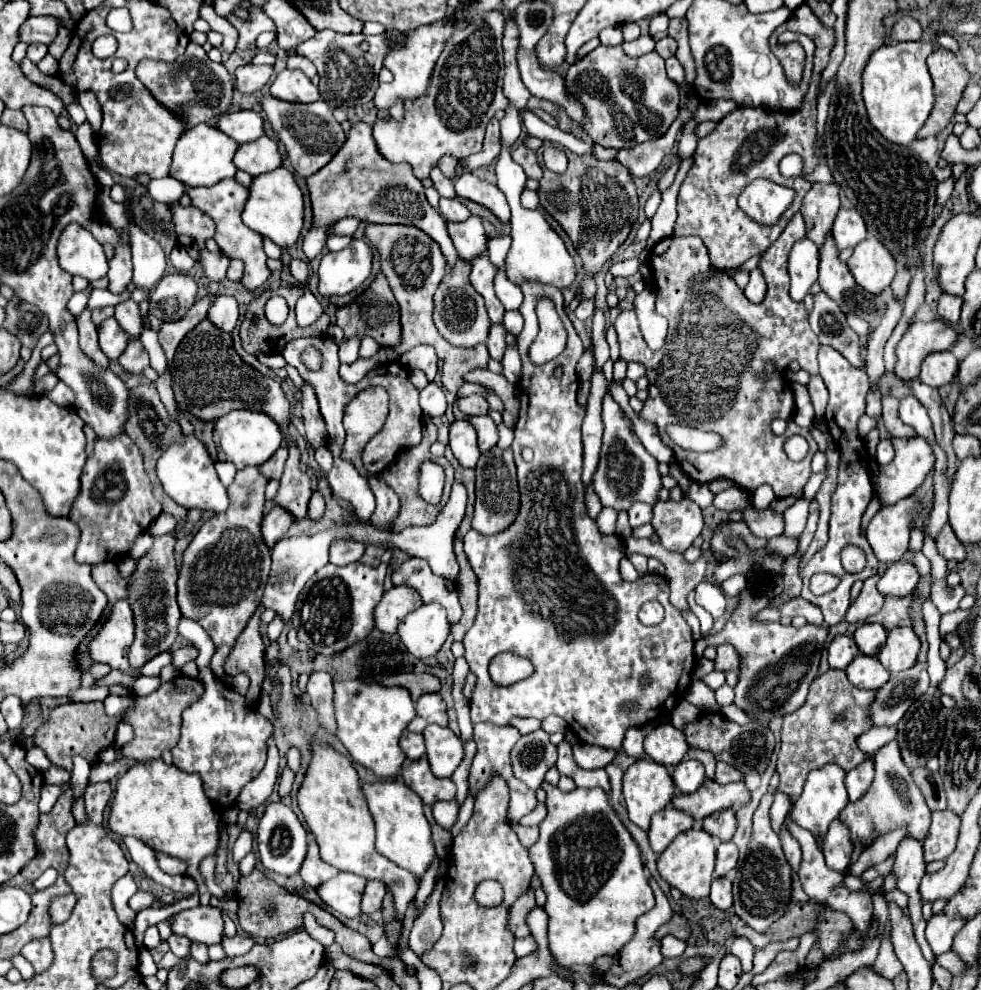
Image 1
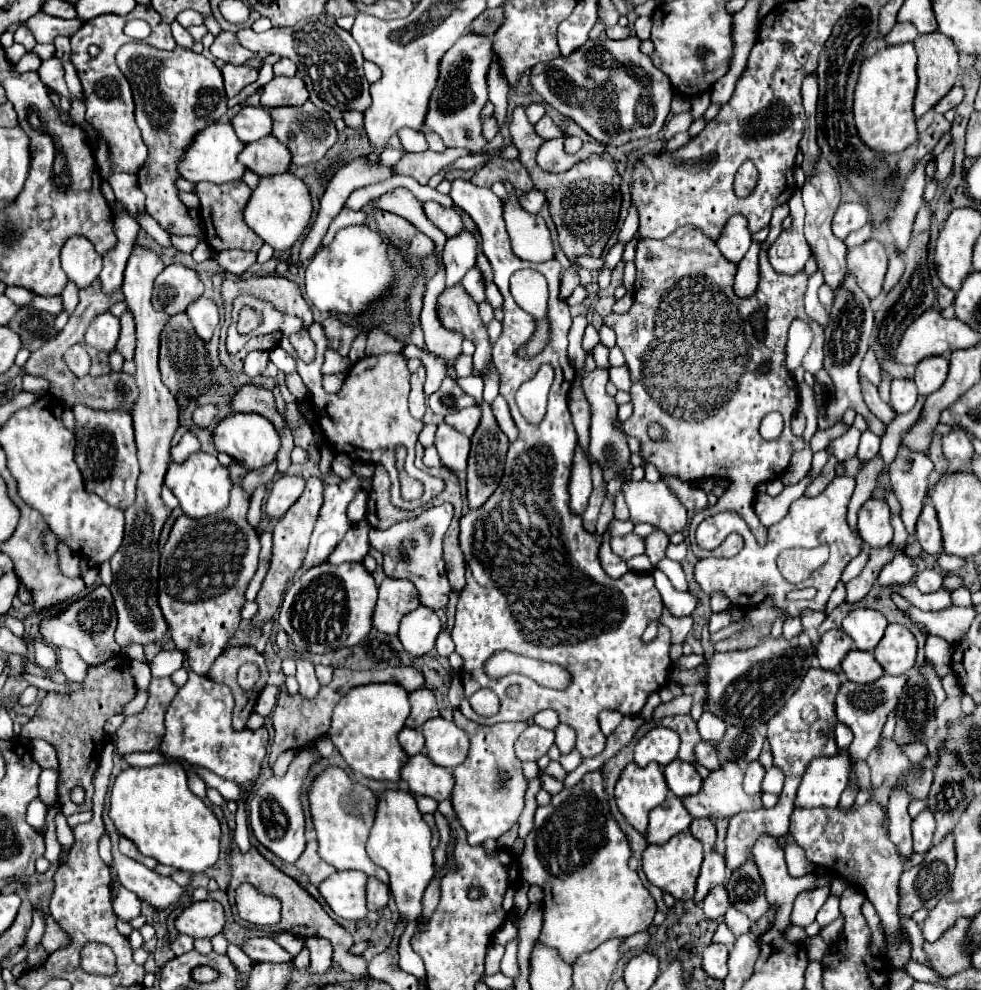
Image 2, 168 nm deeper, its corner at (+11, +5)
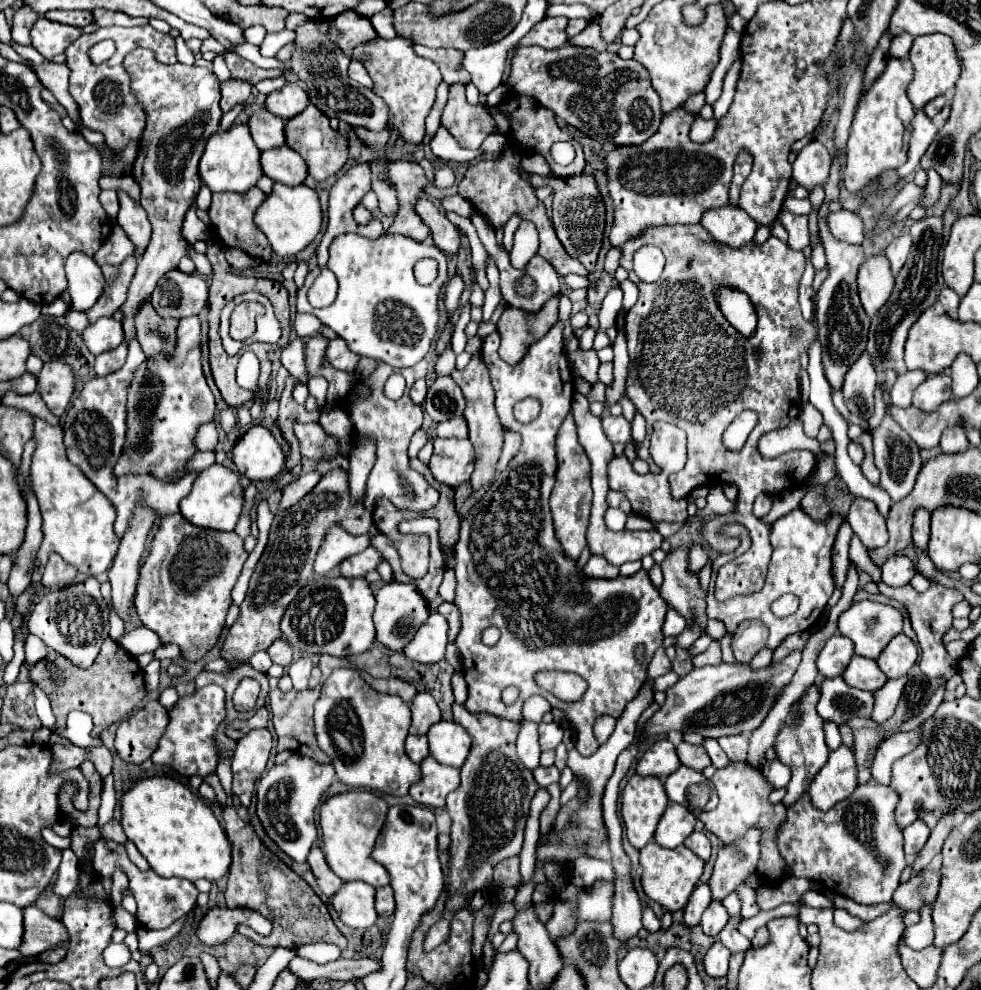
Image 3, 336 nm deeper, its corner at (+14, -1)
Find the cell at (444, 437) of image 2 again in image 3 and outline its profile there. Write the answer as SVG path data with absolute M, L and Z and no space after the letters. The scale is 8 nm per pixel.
M458 438L434 440L430 470L440 484L456 488L462 482L470 480L474 472L474 462L476 462L476 454L470 440L458 440Z

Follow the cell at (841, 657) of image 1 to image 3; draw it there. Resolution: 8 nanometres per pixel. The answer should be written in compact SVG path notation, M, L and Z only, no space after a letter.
M834 634L820 650L816 664L822 676L832 678L832 676L840 676L846 670L852 656L854 656L854 646L850 638L844 638L842 634Z

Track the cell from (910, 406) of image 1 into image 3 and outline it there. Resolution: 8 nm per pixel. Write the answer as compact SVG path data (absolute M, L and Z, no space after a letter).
M910 370L910 372L904 372L898 376L898 380L894 382L892 386L892 392L890 392L890 398L892 398L892 404L894 406L900 406L900 408L908 408L910 406L910 400L912 400L912 392L914 388L922 382L922 378L926 378L928 372L924 370Z

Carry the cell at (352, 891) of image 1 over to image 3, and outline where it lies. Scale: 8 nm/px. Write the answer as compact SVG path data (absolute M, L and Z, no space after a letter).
M346 882L332 898L332 906L346 926L366 930L374 926L378 918L374 908L374 894L376 890L366 882Z

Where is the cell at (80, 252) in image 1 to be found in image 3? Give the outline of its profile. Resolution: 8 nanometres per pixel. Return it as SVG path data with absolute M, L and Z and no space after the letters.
M74 252L66 260L66 276L68 276L68 292L72 296L70 308L76 312L86 312L96 304L104 290L104 276L100 266L92 256L82 252Z

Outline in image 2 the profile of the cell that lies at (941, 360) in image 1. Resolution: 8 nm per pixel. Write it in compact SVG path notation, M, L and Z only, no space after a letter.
M929 356L927 360L921 360L915 370L915 384L919 394L927 396L937 388L941 388L941 384L947 378L947 370L949 362L945 356Z

